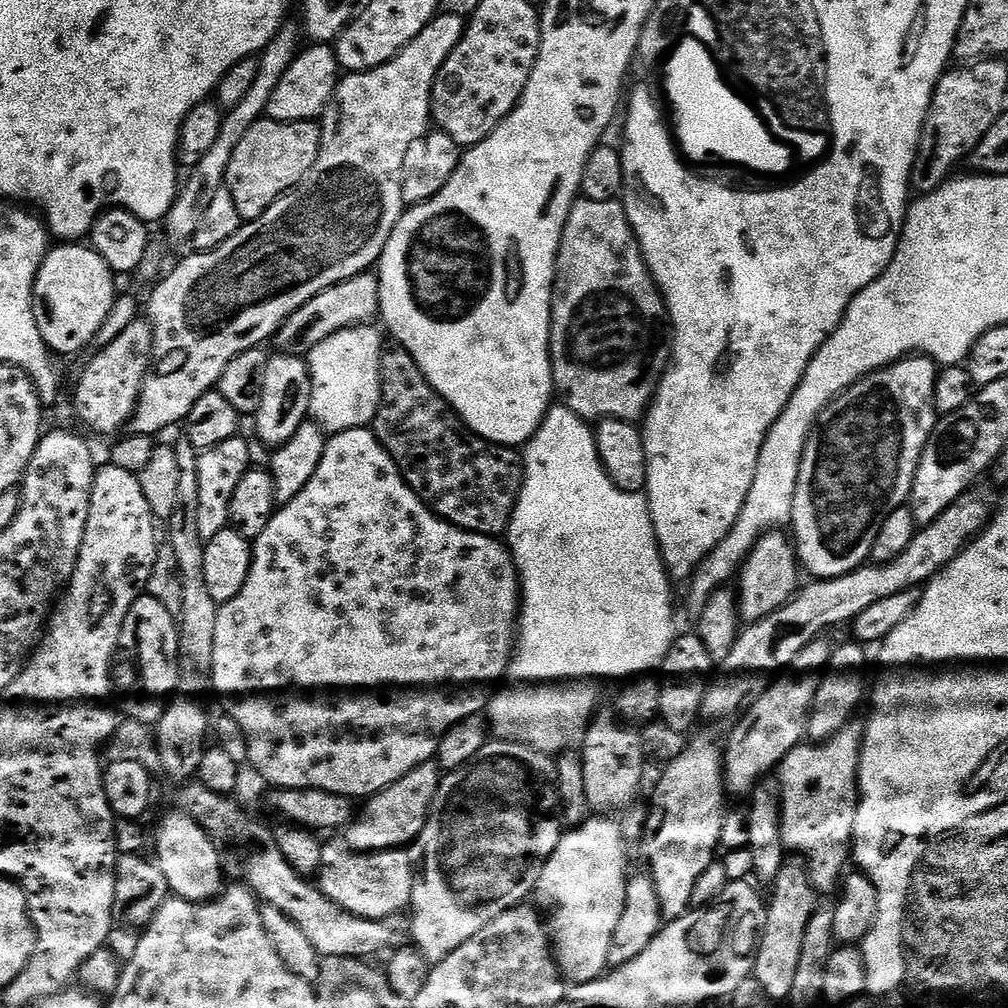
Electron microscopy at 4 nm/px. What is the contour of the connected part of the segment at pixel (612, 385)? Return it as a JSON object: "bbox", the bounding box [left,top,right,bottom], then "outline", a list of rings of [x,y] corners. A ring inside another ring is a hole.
{"bbox":[550,199,673,422],"outline":[[[577,199],[566,218],[566,226],[560,239],[560,249],[556,259],[556,283],[552,289],[552,346],[550,349],[552,353],[552,383],[555,395],[559,399],[560,396],[564,399],[561,400],[563,407],[569,408],[574,414],[578,414],[583,420],[589,422],[608,419],[639,421],[647,413],[649,403],[656,395],[656,387],[659,386],[660,379],[664,377],[670,367],[673,335],[668,319],[668,308],[664,304],[664,295],[660,293],[659,286],[652,279],[649,266],[644,260],[644,251],[640,248],[640,242],[630,226],[623,203],[619,199],[606,202]]]}

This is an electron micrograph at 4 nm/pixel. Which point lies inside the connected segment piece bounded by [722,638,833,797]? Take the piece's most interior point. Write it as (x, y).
(775, 723)

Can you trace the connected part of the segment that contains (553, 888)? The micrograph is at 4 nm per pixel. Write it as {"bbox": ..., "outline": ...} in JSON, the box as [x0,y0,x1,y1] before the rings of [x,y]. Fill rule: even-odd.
{"bbox":[535,815,630,982],"outline":[[[607,815],[594,816],[561,835],[554,854],[540,871],[535,887],[538,896],[540,892],[539,907],[546,913],[546,927],[550,933],[556,963],[565,977],[577,976],[575,979],[580,982],[599,977],[609,967],[608,954],[612,935],[618,926],[618,918],[622,918],[630,879],[628,852],[624,849],[624,836],[620,833],[619,826],[614,821],[607,820],[612,819]]]}

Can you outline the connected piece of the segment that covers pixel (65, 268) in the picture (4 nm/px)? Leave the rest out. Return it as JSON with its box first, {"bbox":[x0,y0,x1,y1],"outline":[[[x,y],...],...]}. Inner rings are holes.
{"bbox":[34,242,118,357],"outline":[[[64,242],[56,246],[60,248],[53,247],[34,282],[34,318],[38,318],[38,330],[42,330],[49,352],[57,357],[72,356],[91,345],[98,326],[106,322],[106,314],[110,314],[110,306],[114,306],[118,295],[117,277],[112,268],[95,248],[82,245]]]}

